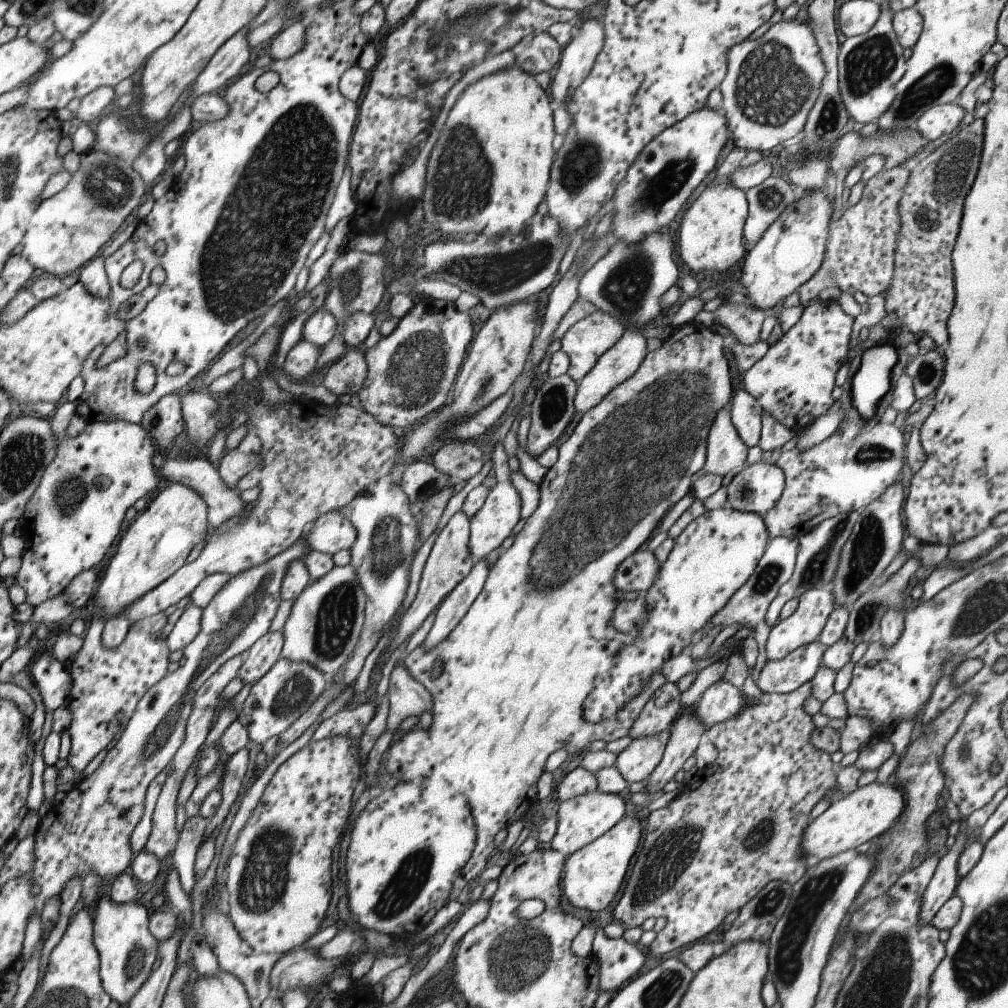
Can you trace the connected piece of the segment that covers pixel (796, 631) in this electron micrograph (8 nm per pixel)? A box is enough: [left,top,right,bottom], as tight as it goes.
[765,586,835,660]

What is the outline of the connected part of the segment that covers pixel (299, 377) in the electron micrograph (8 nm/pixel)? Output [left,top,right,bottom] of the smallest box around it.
[283,339,318,382]

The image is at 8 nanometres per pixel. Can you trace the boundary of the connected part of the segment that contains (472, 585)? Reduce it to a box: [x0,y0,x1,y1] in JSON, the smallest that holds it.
[422,557,490,649]

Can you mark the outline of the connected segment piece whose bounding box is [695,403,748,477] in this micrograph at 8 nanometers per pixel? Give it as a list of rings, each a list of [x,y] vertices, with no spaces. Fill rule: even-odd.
[[[727,403],[716,413],[711,423],[706,440],[704,465],[696,472],[695,477],[701,475],[722,477],[725,474],[738,473],[744,467],[747,449],[731,424],[730,404]]]

